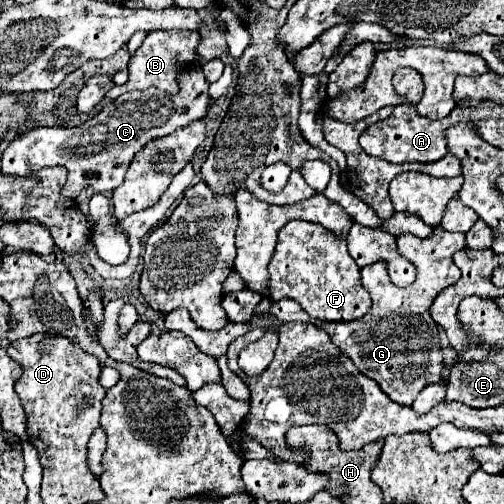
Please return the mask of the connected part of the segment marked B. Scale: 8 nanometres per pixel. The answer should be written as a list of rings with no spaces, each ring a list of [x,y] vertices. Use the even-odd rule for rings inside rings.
[[[149,32],[149,36],[145,38],[143,46],[135,52],[135,56],[129,62],[129,82],[123,86],[113,86],[107,92],[109,100],[115,100],[119,94],[129,92],[129,90],[139,90],[139,88],[149,88],[155,86],[167,94],[177,94],[179,86],[177,86],[177,72],[193,66],[191,62],[195,62],[195,48],[199,44],[199,34],[197,32]]]

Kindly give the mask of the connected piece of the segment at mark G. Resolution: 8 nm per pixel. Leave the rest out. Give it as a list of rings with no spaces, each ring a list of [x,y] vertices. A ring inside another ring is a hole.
[[[437,226],[429,238],[417,238],[413,234],[397,236],[397,248],[399,254],[417,268],[417,280],[411,286],[395,286],[389,280],[385,262],[375,262],[361,270],[361,282],[369,288],[373,300],[371,312],[353,322],[317,320],[317,326],[329,330],[335,346],[347,354],[363,374],[375,380],[393,402],[411,406],[425,384],[441,380],[443,356],[439,346],[439,328],[429,314],[429,306],[439,292],[461,278],[451,256],[465,248],[465,234],[443,232],[443,228]]]

